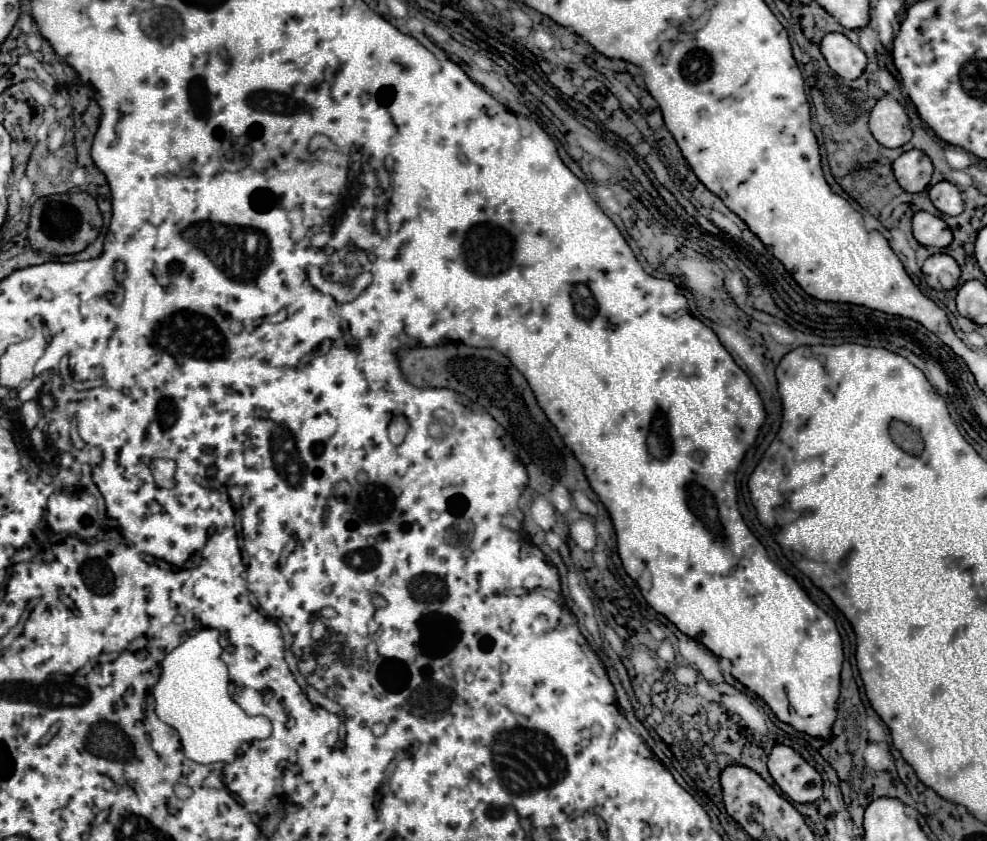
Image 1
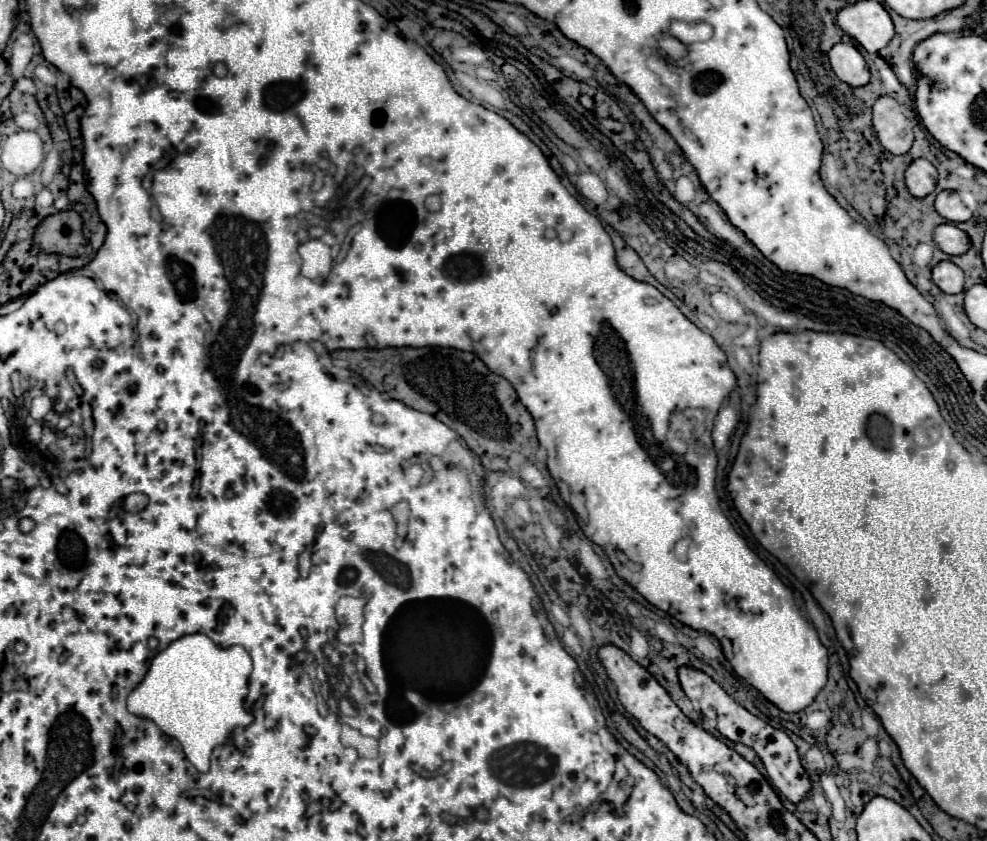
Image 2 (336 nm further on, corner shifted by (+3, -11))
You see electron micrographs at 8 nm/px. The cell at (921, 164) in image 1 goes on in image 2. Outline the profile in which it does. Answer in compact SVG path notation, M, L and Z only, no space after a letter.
M924 158L914 160L906 168L906 188L916 198L924 198L924 196L932 194L936 188L936 180L938 180L936 168Z

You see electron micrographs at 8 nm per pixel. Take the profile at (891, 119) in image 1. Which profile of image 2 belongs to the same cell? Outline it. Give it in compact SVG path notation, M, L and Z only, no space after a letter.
M880 96L872 108L872 124L880 144L892 154L906 154L914 142L912 122L904 116L902 106L890 98Z

